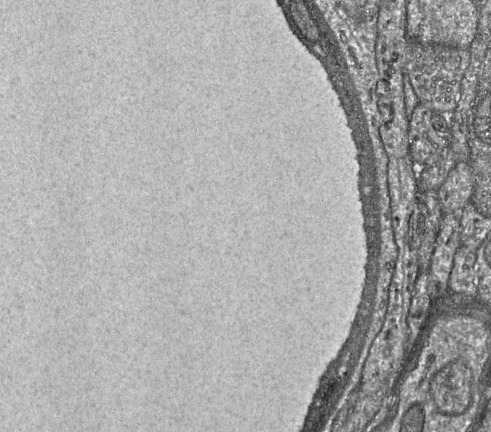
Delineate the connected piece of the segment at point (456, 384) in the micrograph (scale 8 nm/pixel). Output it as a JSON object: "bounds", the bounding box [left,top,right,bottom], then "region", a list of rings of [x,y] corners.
{"bounds":[431,361,471,413],"region":[[[454,361],[437,373],[431,382],[431,393],[440,411],[462,413],[471,399],[471,374],[465,363]]]}

